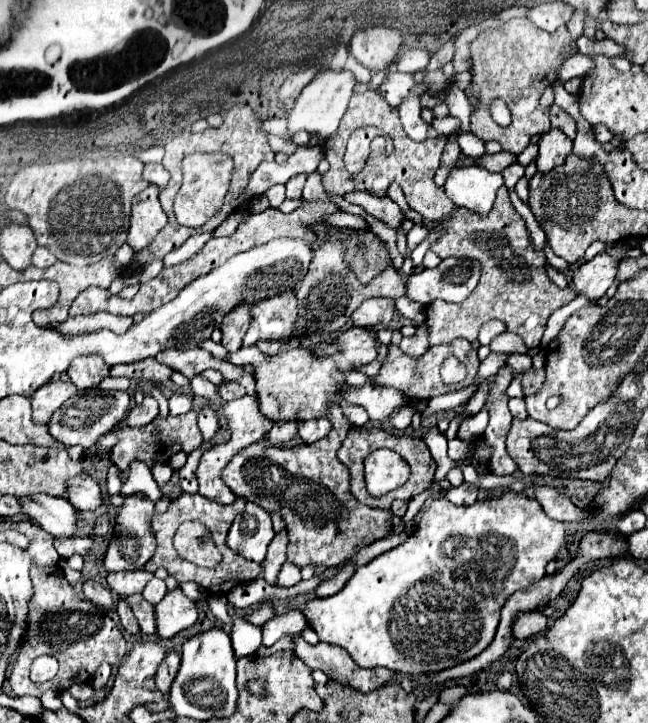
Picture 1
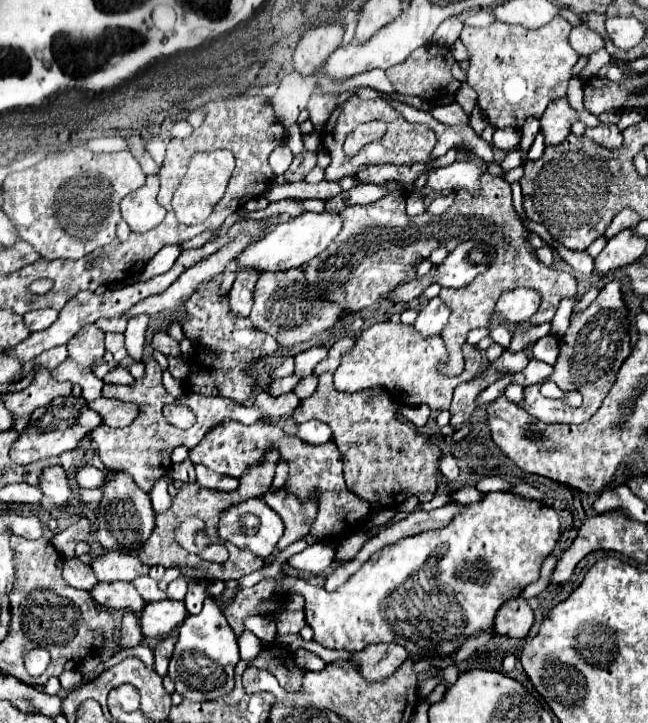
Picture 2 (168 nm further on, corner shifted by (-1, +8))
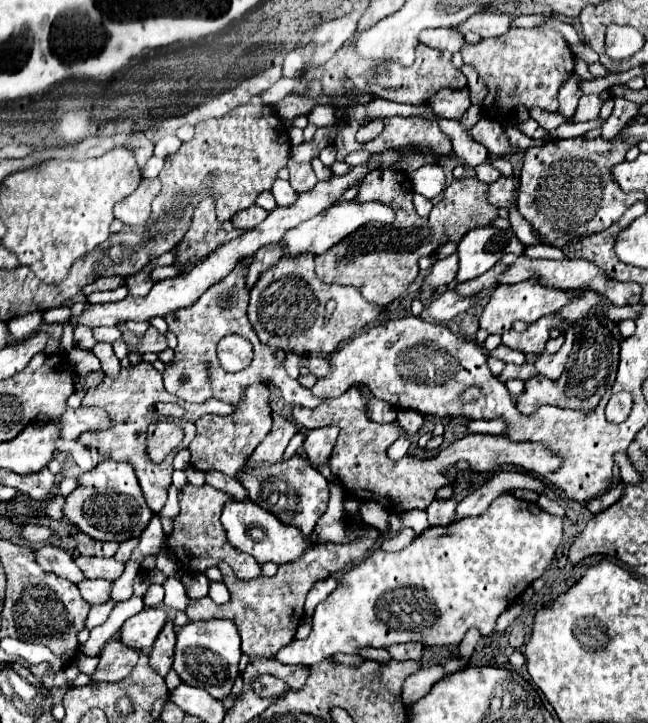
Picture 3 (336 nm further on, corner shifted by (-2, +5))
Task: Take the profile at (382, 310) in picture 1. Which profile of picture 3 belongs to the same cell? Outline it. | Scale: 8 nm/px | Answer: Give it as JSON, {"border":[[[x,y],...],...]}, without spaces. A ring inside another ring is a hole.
{"border":[[[453,253],[451,257],[439,259],[439,261],[431,267],[431,273],[429,273],[429,277],[425,279],[423,285],[431,285],[433,289],[437,289],[439,285],[447,285],[447,283],[451,283],[451,281],[455,279],[457,269],[459,269],[457,253]]]}

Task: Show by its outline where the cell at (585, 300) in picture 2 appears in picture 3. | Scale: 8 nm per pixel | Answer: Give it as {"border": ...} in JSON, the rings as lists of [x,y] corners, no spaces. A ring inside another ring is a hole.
{"border":[[[570,327],[565,331],[565,342],[562,347],[553,353],[553,355],[547,355],[543,353],[537,361],[535,361],[535,367],[537,367],[537,373],[539,375],[545,375],[547,379],[559,379],[559,375],[563,373],[563,367],[567,363],[567,357],[572,350],[573,344],[575,342],[575,335],[579,333],[580,327]]]}

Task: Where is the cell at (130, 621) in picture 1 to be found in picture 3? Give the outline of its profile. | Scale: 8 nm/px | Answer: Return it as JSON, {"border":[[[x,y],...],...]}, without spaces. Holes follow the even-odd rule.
{"border":[[[111,639],[103,651],[101,661],[95,673],[91,675],[91,683],[117,683],[123,681],[139,659],[139,651],[127,649],[119,639]]]}

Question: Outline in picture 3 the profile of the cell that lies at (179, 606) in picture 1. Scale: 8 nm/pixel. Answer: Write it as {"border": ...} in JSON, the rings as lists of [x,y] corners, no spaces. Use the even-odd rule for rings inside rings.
{"border":[[[143,609],[141,613],[129,617],[119,633],[119,639],[125,647],[131,649],[149,649],[153,645],[153,641],[157,639],[157,633],[161,631],[161,627],[165,625],[167,617],[163,609]]]}

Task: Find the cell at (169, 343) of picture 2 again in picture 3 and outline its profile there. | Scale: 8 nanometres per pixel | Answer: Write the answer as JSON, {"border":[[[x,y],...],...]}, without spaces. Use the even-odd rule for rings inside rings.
{"border":[[[117,323],[117,327],[121,329],[121,337],[123,337],[123,341],[127,343],[127,349],[129,349],[131,353],[143,355],[143,353],[149,353],[149,351],[159,353],[159,351],[165,351],[165,349],[167,349],[165,337],[163,337],[155,327],[149,327],[149,329],[145,331],[145,335],[141,335],[141,337],[133,335],[133,333],[125,327],[125,323]]]}

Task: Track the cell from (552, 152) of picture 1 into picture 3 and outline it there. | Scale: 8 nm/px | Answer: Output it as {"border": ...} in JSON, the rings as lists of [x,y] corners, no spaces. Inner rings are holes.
{"border":[[[573,73],[573,75],[563,83],[563,87],[559,89],[559,113],[563,113],[567,119],[573,117],[575,107],[577,107],[577,101],[579,101],[579,97],[581,97],[581,95],[579,95],[579,93],[581,93],[579,85],[581,85],[581,77],[579,77],[577,73]]]}

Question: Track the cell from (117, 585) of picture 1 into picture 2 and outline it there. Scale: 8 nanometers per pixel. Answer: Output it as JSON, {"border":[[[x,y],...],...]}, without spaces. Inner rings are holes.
{"border":[[[108,552],[92,560],[92,570],[100,582],[132,582],[138,576],[146,576],[150,572],[150,566],[142,564],[136,556]]]}

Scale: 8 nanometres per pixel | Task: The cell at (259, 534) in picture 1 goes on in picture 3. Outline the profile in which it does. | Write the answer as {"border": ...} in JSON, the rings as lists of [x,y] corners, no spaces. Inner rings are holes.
{"border":[[[227,501],[227,505],[223,505],[221,523],[223,523],[225,531],[227,531],[229,543],[235,549],[253,555],[259,563],[267,563],[267,561],[273,561],[277,565],[293,563],[299,557],[303,557],[303,553],[305,553],[305,549],[307,549],[307,545],[311,541],[295,525],[281,523],[277,517],[273,517],[273,513],[265,511],[263,507],[259,507],[253,501],[243,501],[243,503]]]}

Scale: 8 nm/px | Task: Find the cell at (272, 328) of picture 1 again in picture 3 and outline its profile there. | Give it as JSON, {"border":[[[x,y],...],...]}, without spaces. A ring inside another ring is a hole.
{"border":[[[301,253],[297,257],[283,257],[277,265],[269,267],[261,273],[257,283],[251,289],[249,303],[249,323],[255,329],[257,337],[265,345],[273,345],[277,349],[301,353],[301,355],[329,355],[337,349],[337,345],[357,331],[371,325],[383,307],[367,303],[361,293],[353,287],[345,285],[327,285],[313,271],[313,255]],[[329,299],[337,301],[337,309],[329,321],[323,319],[325,303]]]}

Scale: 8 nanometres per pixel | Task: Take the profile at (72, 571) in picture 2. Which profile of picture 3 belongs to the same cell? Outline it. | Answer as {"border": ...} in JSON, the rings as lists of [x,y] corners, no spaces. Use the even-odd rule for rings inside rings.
{"border":[[[41,545],[37,551],[37,563],[43,567],[43,571],[47,573],[55,573],[59,577],[69,579],[71,583],[83,581],[83,573],[81,569],[75,565],[75,561],[71,559],[71,555],[67,551],[63,551],[61,547],[55,545]]]}

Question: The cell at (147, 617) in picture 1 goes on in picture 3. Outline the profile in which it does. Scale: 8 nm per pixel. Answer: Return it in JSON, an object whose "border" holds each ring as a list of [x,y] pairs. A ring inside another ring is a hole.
{"border":[[[85,579],[81,583],[77,583],[77,589],[81,591],[81,595],[85,597],[85,601],[89,605],[101,605],[105,601],[109,601],[109,591],[111,591],[111,583],[105,579]]]}

